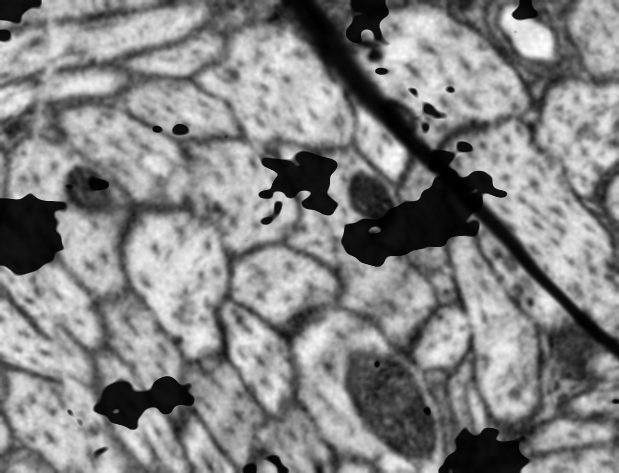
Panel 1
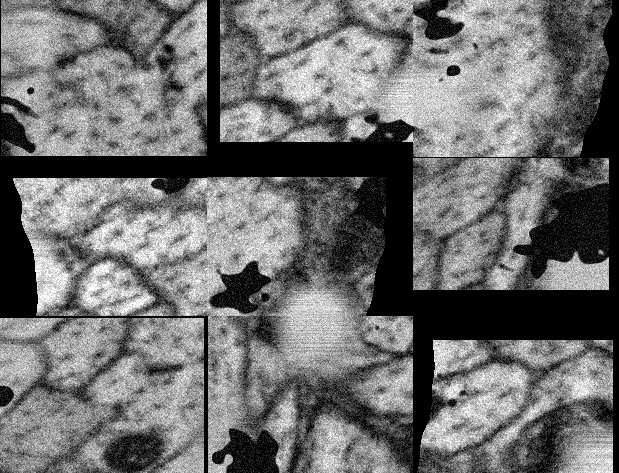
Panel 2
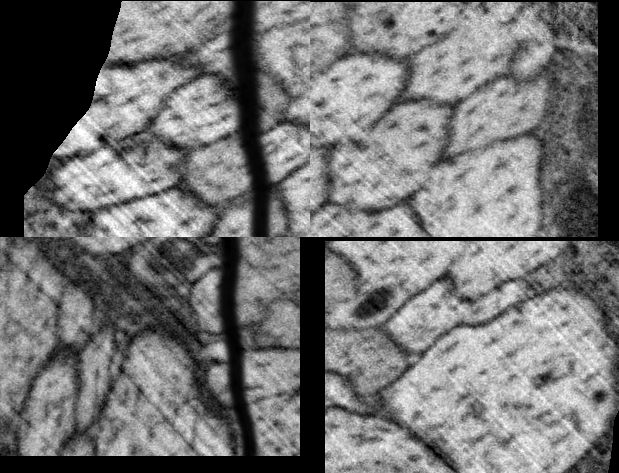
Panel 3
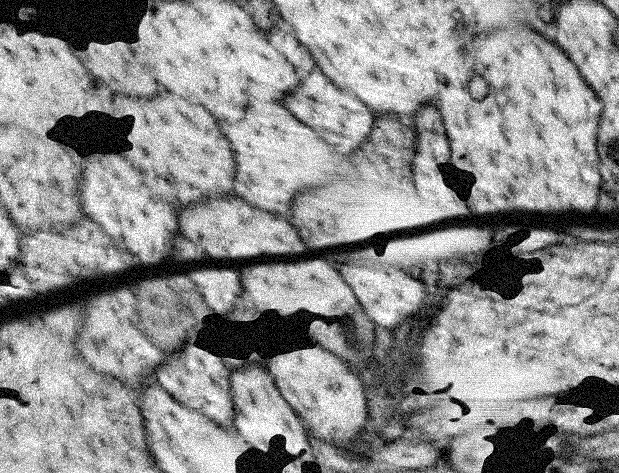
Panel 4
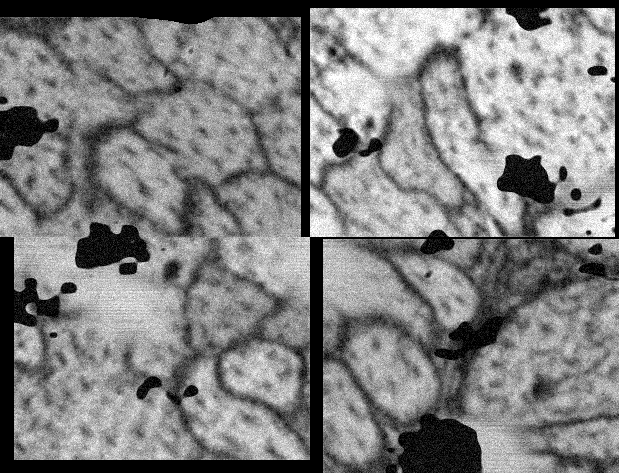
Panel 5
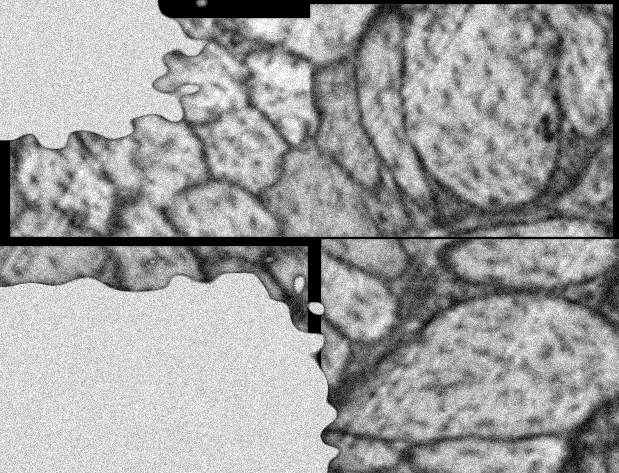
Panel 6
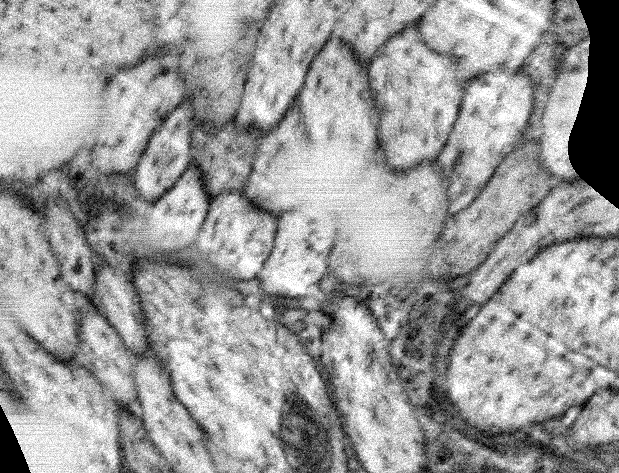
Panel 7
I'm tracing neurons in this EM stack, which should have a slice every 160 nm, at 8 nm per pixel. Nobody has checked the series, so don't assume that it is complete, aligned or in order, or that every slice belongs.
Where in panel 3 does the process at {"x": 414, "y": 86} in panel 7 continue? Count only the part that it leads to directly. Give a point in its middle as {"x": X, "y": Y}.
{"x": 400, "y": 256}

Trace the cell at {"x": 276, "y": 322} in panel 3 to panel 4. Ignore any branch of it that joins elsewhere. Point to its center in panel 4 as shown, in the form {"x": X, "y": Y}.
{"x": 386, "y": 160}

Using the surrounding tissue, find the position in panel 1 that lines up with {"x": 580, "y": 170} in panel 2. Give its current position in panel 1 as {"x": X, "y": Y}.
{"x": 39, "y": 27}

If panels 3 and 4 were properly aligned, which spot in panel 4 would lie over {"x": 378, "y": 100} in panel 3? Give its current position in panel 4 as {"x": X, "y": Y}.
{"x": 141, "y": 200}

